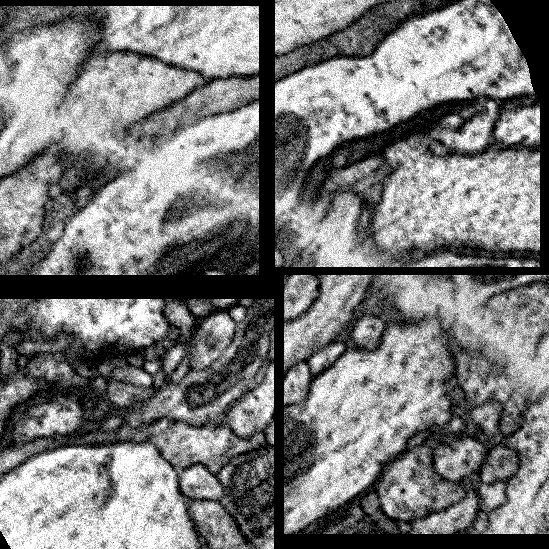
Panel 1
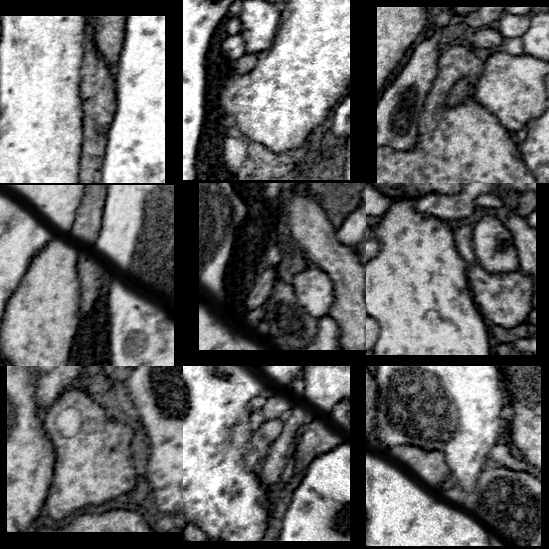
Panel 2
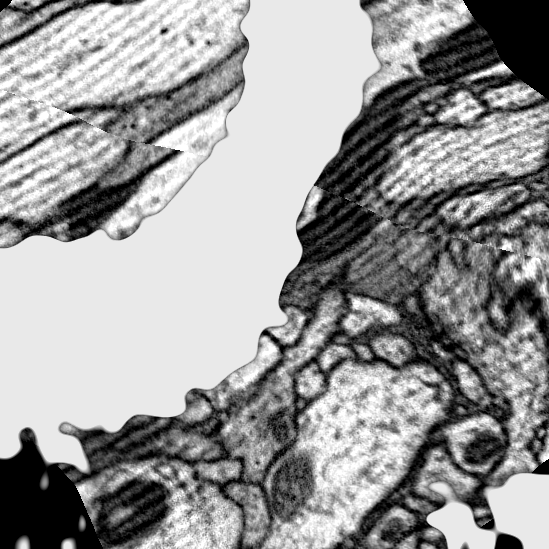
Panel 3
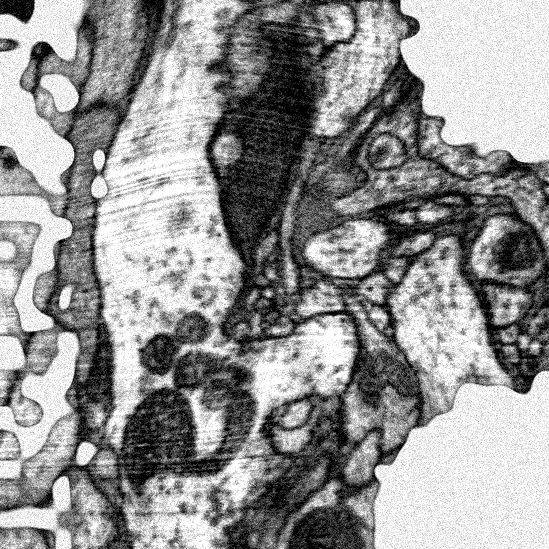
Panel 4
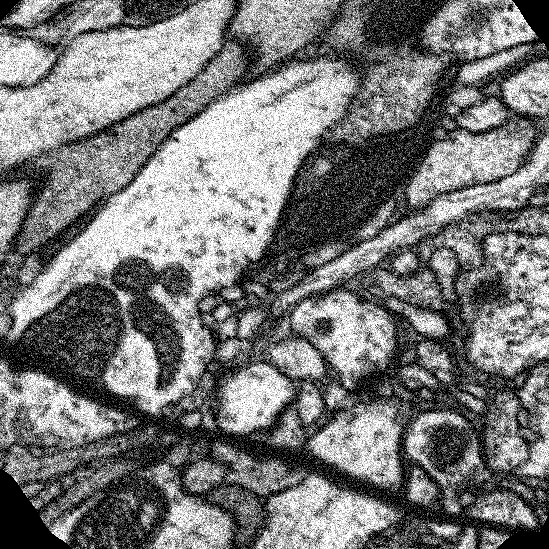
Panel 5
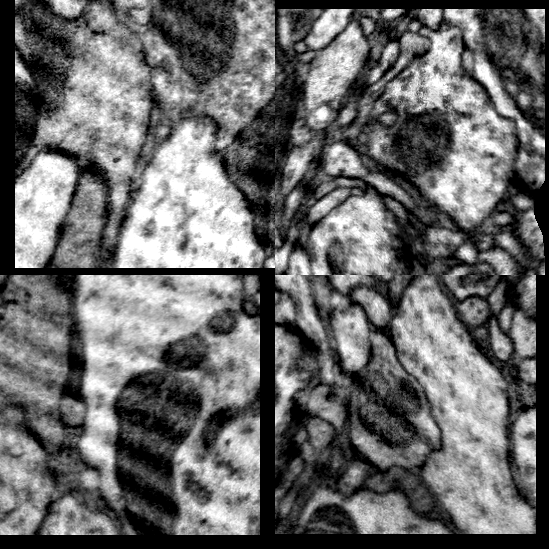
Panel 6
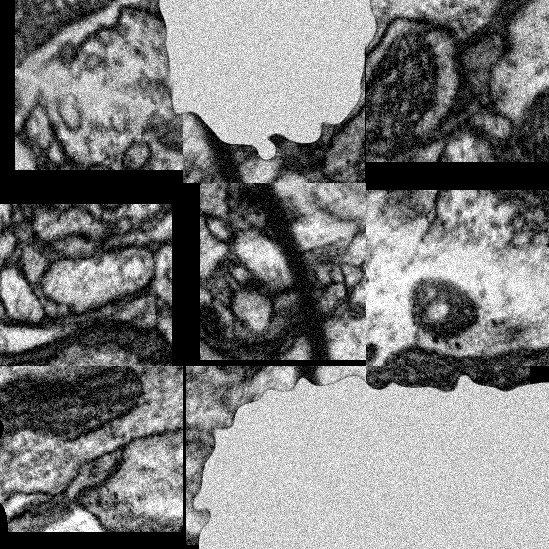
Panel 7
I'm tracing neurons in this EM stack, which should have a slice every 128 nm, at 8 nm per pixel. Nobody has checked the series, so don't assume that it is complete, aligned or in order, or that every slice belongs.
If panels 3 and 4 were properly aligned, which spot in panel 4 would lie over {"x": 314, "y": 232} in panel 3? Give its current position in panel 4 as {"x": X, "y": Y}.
{"x": 236, "y": 205}

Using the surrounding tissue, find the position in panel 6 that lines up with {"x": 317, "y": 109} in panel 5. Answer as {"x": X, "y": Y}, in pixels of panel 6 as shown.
{"x": 210, "y": 117}

